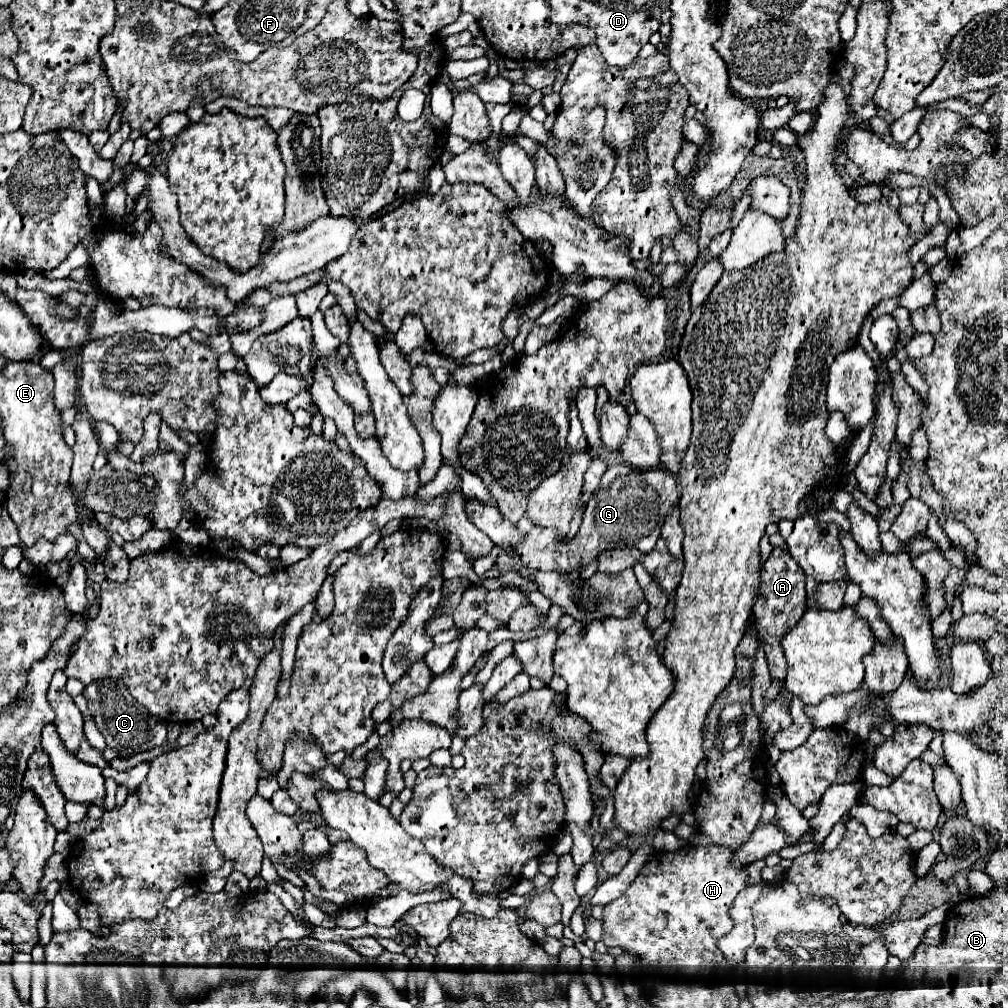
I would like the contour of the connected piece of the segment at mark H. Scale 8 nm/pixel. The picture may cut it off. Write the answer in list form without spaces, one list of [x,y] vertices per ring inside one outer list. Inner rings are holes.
[[[683,846],[675,852],[657,852],[639,870],[625,894],[603,908],[603,942],[609,948],[623,948],[649,968],[725,968],[723,954],[715,942],[731,930],[727,910],[747,884],[747,870],[731,866],[733,850],[727,846]]]

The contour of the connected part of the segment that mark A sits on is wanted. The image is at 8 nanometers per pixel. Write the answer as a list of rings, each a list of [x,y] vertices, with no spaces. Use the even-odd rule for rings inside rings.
[[[773,548],[771,556],[761,568],[759,598],[757,598],[757,606],[753,614],[755,614],[755,626],[759,632],[759,638],[771,648],[771,650],[765,650],[765,654],[769,662],[769,674],[775,676],[775,682],[785,680],[785,668],[787,668],[779,640],[783,634],[787,634],[787,630],[791,630],[791,626],[795,626],[795,622],[799,622],[799,616],[807,610],[805,600],[807,600],[807,594],[805,594],[803,570],[799,570],[797,562],[791,558],[791,554],[787,554],[787,550]]]

